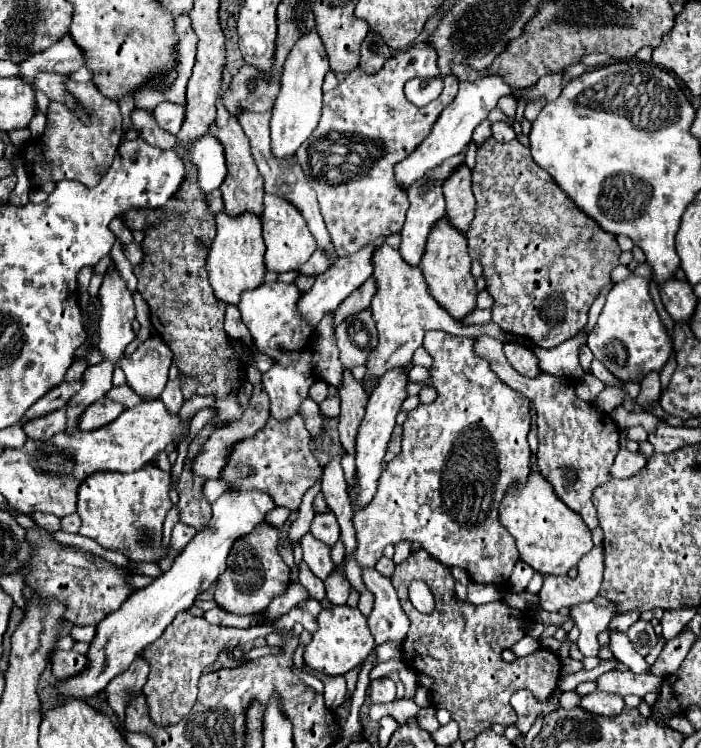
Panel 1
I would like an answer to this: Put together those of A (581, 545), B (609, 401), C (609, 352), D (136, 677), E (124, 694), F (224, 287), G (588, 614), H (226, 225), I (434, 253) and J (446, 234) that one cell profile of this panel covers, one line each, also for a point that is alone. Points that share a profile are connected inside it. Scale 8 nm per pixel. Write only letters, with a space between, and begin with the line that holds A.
A
B
C
D E
F H
G
I J

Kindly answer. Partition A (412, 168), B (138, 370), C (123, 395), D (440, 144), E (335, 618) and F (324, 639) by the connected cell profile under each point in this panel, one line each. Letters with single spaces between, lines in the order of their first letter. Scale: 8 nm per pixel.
A D
B
C
E F

